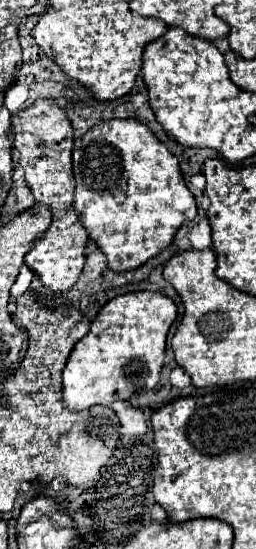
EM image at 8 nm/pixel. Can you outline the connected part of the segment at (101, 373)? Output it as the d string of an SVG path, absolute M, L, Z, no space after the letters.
M136 291L110 299L98 311L90 331L74 345L68 357L62 403L68 409L86 409L92 405L110 407L114 401L152 391L160 381L166 335L176 313L174 301L154 291Z

